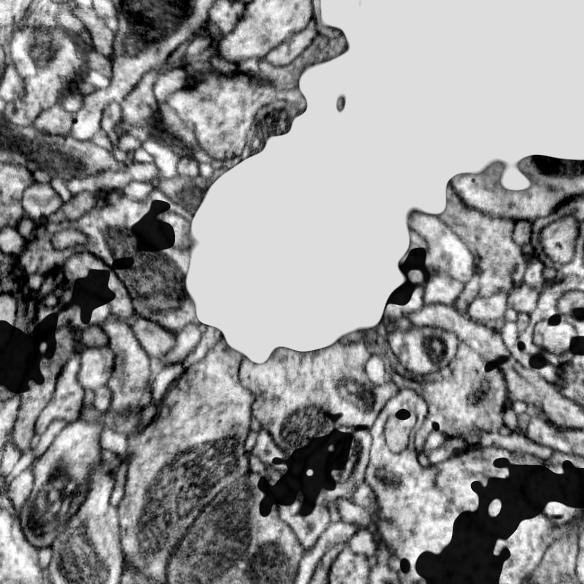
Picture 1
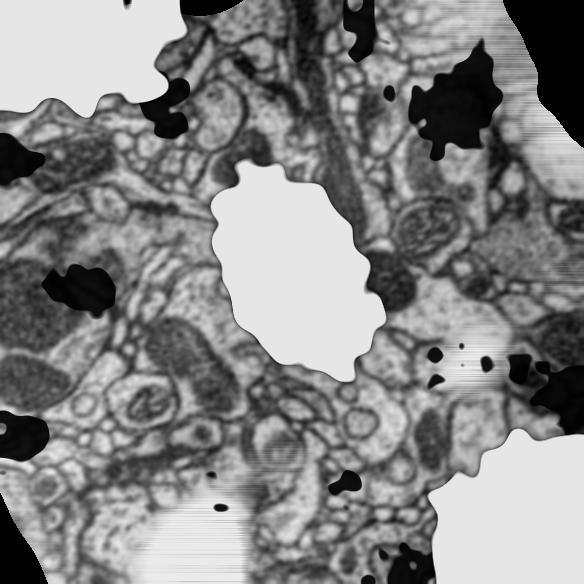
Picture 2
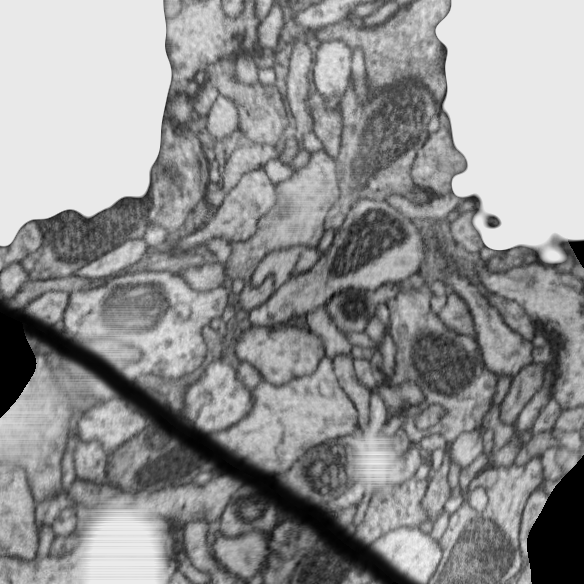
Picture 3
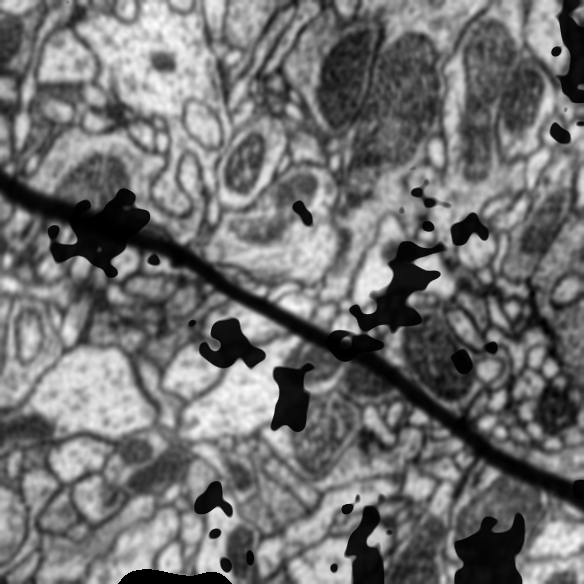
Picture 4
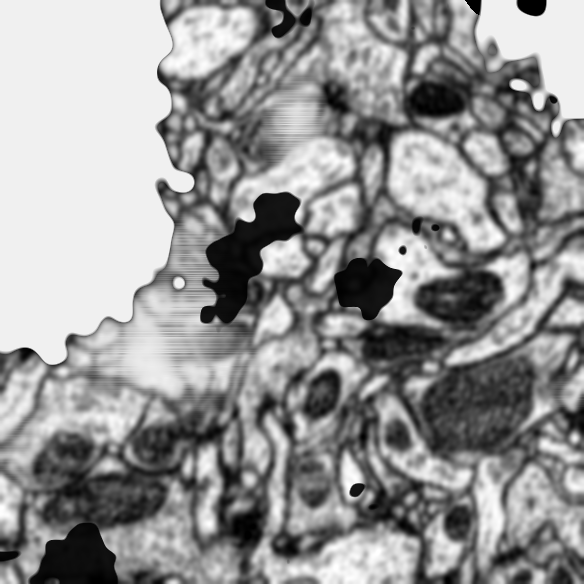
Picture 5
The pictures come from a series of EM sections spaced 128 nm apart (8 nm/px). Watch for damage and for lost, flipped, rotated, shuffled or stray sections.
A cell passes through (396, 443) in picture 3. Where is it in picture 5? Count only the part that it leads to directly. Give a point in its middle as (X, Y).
(200, 177)

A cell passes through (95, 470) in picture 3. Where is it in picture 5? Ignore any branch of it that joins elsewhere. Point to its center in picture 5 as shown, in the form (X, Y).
(518, 144)

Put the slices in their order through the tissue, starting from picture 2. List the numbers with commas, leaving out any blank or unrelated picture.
2, 1, 4, 3, 5

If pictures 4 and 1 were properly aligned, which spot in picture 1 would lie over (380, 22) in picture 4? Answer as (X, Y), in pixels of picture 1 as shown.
(204, 576)

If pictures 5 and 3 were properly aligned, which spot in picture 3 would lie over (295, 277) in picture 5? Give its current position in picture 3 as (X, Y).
(283, 328)

